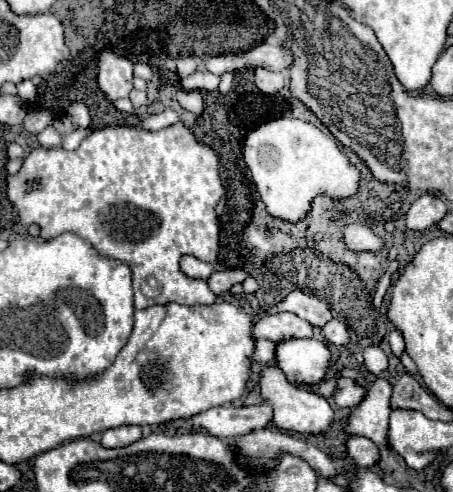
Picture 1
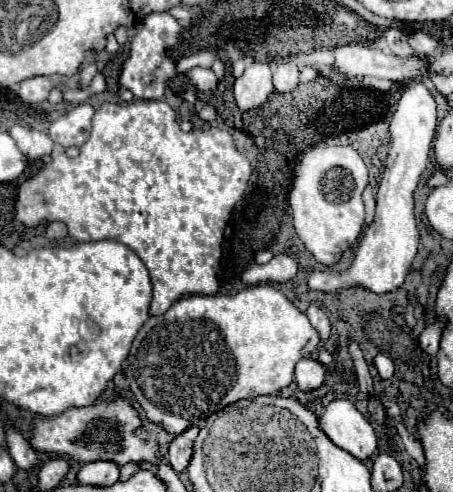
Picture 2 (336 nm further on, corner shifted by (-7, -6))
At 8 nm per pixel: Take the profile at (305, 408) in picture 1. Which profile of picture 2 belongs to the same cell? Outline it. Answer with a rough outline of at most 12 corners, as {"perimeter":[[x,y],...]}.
{"perimeter":[[333,400],[319,428],[359,460],[377,450],[373,426],[349,400]]}

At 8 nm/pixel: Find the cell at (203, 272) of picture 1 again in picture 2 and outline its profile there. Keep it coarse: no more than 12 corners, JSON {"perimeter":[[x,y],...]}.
{"perimeter":[[275,254],[267,264],[243,272],[245,284],[285,282],[295,278],[297,262]]}

